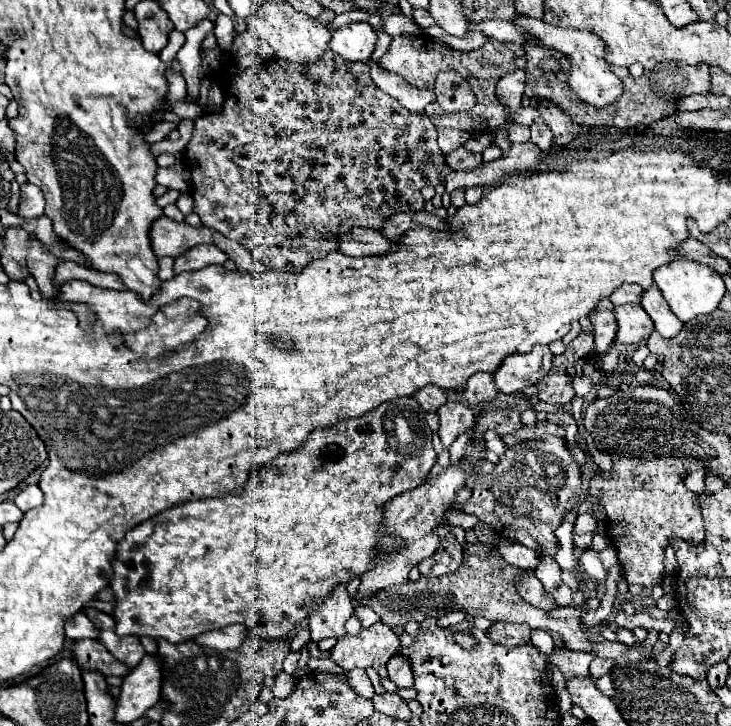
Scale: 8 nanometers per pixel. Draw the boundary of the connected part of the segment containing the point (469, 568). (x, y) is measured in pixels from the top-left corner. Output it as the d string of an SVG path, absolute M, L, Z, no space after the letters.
M468 544L464 550L466 550L464 564L456 572L432 578L420 576L418 582L408 580L400 586L384 588L384 590L380 590L380 594L372 594L372 598L366 598L364 606L372 608L382 618L382 622L388 624L390 628L406 626L406 622L410 622L410 620L424 622L424 618L442 618L448 612L466 610L466 616L470 616L470 618L484 616L492 622L496 622L496 620L524 622L530 628L558 632L570 650L592 652L600 658L614 658L618 662L634 662L634 660L644 660L650 656L650 654L640 654L634 648L626 648L620 642L606 642L598 634L582 632L580 618L582 618L584 610L594 610L600 606L598 598L586 598L582 606L559 607L554 609L554 612L540 610L528 602L524 602L524 598L520 598L520 594L516 590L516 576L522 574L524 570L508 566L508 562L504 562L504 558L500 558L500 554L492 546Z

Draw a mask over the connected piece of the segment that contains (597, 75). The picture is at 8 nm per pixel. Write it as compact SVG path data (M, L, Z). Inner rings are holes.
M518 16L514 20L514 24L520 26L522 30L530 32L544 46L560 50L560 52L564 52L572 60L572 68L570 68L570 74L568 74L568 84L576 92L578 100L582 100L582 102L586 102L586 104L590 104L590 106L600 110L604 106L614 104L622 96L622 92L624 92L622 80L610 70L610 64L604 58L606 46L604 46L604 40L600 40L600 36L592 34L590 30L556 28L552 24L546 24L544 20L534 20L534 18L524 18L524 16Z

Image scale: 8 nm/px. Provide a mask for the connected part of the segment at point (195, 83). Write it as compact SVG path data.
M208 18L202 20L196 28L188 29L184 33L185 43L175 56L182 66L182 76L186 82L187 92L191 96L200 95L202 79L200 44L204 36L210 34L212 30L214 30L214 22Z

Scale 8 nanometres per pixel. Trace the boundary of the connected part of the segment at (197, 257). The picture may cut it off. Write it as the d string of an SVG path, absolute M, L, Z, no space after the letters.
M200 244L174 260L174 272L180 274L190 270L200 270L210 264L224 264L226 260L228 256L222 250L218 250L214 244Z

